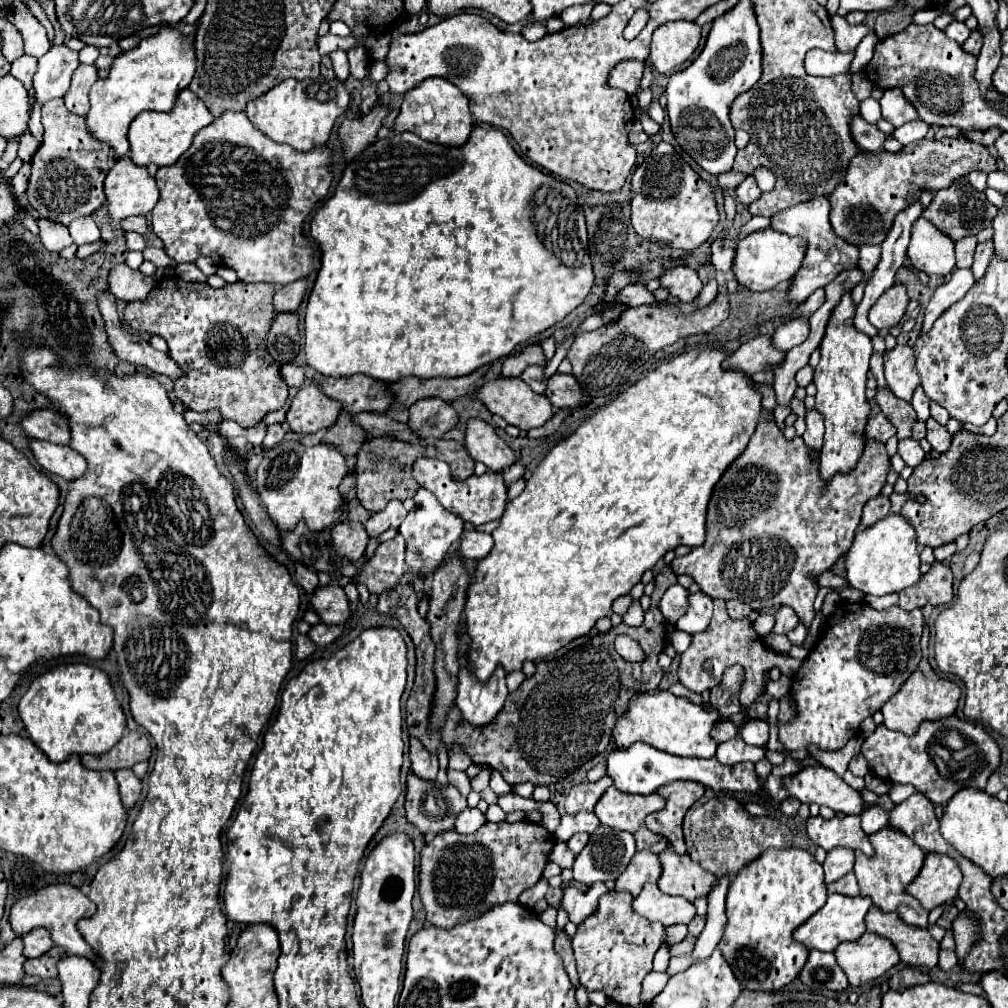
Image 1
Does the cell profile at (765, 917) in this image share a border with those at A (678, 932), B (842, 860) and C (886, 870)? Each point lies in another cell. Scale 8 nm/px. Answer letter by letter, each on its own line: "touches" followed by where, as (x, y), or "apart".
A: apart
B: touches (823, 873)
C: apart

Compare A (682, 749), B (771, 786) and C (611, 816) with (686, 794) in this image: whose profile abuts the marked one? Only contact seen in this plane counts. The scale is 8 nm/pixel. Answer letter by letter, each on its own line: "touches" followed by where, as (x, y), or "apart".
A: apart
B: touches (682, 779)
C: touches (655, 812)

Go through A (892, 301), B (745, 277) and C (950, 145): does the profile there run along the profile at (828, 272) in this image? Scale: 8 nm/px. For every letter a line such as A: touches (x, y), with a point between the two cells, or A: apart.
A: apart
B: touches (794, 236)
C: touches (834, 229)

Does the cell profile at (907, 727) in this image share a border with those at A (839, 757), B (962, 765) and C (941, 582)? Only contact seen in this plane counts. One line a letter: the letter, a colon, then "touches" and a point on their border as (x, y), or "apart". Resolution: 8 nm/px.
A: apart
B: touches (918, 727)
C: apart

